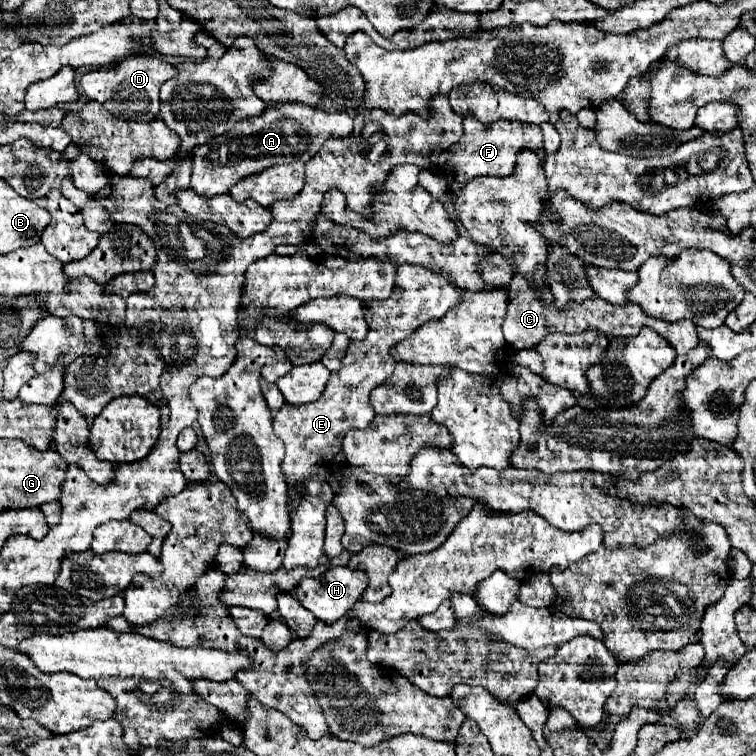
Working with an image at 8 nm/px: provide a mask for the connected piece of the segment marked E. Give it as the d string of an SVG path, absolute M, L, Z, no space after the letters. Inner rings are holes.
M404 263L398 267L398 279L392 295L382 301L364 303L368 335L362 341L352 339L348 343L342 365L330 375L330 381L320 399L308 405L284 403L274 417L274 431L280 431L280 439L286 445L282 473L288 489L304 495L306 487L302 481L318 475L318 471L338 455L344 435L354 427L366 429L370 425L372 417L376 415L370 405L370 391L396 369L396 361L390 349L416 333L422 323L430 319L442 319L450 309L462 303L462 295L466 293L468 289L456 287L446 273L436 273L422 265Z

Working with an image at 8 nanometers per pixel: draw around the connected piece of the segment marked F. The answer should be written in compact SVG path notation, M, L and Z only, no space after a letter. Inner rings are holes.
M466 115L466 117L462 117L462 125L464 125L462 139L456 145L452 145L450 149L446 149L444 157L440 157L440 161L436 161L436 165L440 167L440 173L446 177L452 191L462 189L464 183L468 183L472 177L478 177L478 175L496 175L496 177L510 175L516 165L518 149L526 147L526 149L538 151L544 147L540 127L532 125L532 123L496 119L494 123L484 125L476 117Z

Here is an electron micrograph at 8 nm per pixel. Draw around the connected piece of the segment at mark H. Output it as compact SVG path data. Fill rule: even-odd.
M330 567L316 579L310 577L310 579L300 581L296 587L296 597L308 611L314 613L314 617L326 623L332 623L344 617L352 609L352 605L360 599L362 591L366 589L366 585L368 585L368 577L364 571L350 569L350 567Z

